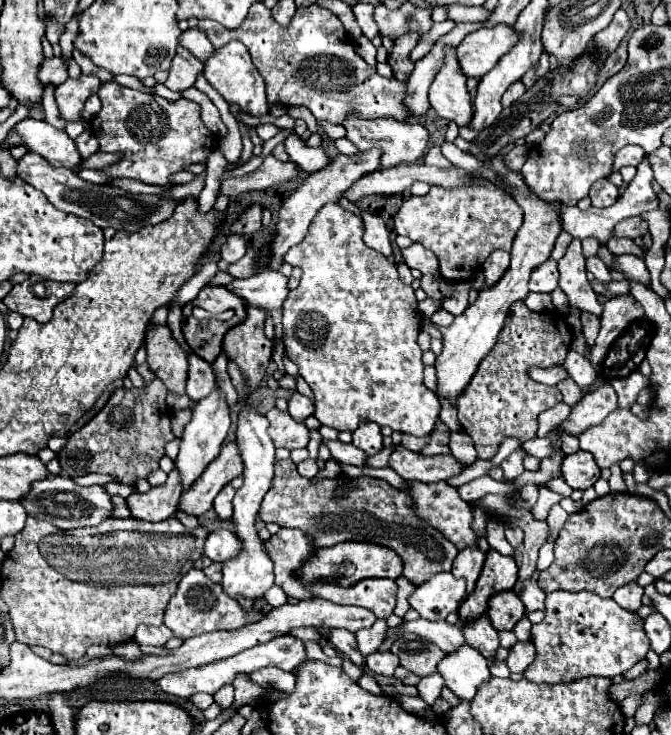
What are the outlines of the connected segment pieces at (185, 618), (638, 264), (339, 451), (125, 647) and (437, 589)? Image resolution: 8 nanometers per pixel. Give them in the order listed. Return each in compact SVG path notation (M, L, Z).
M191 569L179 581L179 589L165 609L165 625L173 631L173 637L179 637L183 641L189 637L209 633L209 631L233 631L243 625L255 623L263 617L265 617L265 613L255 607L251 611L245 611L233 597L229 597L223 591L221 583L209 581L209 577L201 569Z
M625 253L625 255L619 255L617 265L619 265L617 271L627 273L629 277L633 277L633 279L637 279L637 281L641 281L641 283L649 281L649 271L647 271L645 261L643 261L641 257L631 255L631 253Z
M321 439L321 443L331 451L331 457L339 463L347 463L347 465L357 465L357 467L363 467L367 455L353 447L351 443L341 443L341 441L329 441L329 439Z
M134 639L127 641L127 643L113 647L113 653L117 656L123 657L124 659L127 659L127 661L134 661L135 659L143 656L140 646L135 642Z
M437 573L415 589L409 603L421 617L439 621L451 611L457 611L465 595L465 579L457 579L453 573Z

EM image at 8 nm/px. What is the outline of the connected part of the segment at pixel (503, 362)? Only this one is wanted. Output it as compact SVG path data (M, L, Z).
M523 301L513 303L497 345L481 361L469 387L457 399L461 429L473 439L477 459L493 459L505 437L515 437L521 443L537 437L539 413L555 407L561 401L557 387L545 387L529 379L529 367L563 365L571 349L571 329L567 321L559 321L555 313L531 311Z

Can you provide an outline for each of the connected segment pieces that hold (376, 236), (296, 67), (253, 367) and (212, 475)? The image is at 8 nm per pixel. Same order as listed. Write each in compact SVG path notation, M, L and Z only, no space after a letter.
M363 213L363 221L365 221L365 243L371 249L385 253L389 257L391 255L391 241L389 241L389 231L387 231L385 221L381 217L369 215L369 213Z
M253 3L253 7L249 9L249 15L237 29L225 29L221 23L209 21L209 19L199 21L199 27L207 33L213 47L221 47L221 45L229 43L231 39L237 39L249 49L251 59L265 81L269 105L275 105L275 103L287 105L287 107L303 105L315 115L315 119L323 119L323 121L331 121L331 123L343 123L343 119L349 111L357 111L357 115L361 115L363 119L393 117L397 121L407 121L407 117L411 115L407 105L403 103L405 95L407 95L407 85L403 81L397 81L395 77L385 79L385 77L377 75L375 67L367 65L355 53L355 43L345 33L339 17L333 15L329 9L319 7L317 3L309 5L309 7L299 7L295 11L291 23L285 27L277 25L273 21L271 11L263 3Z
M245 305L245 311L247 311L247 317L241 323L237 323L233 329L227 331L227 335L223 339L223 351L227 353L227 357L231 361L235 361L241 367L241 371L247 379L249 391L255 393L255 391L259 391L259 383L263 381L265 369L271 361L271 339L267 339L265 331L263 331L267 311L261 307L255 307L255 305Z
M225 443L217 459L209 463L201 479L197 479L197 483L193 483L193 487L189 487L185 495L181 495L177 509L193 517L207 513L213 507L213 499L217 497L217 493L241 473L243 465L237 451L237 443Z

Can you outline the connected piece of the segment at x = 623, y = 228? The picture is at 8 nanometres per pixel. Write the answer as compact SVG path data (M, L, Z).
M639 216L630 217L620 221L614 228L613 237L621 239L621 237L629 237L629 239L637 239L647 231L647 223Z

